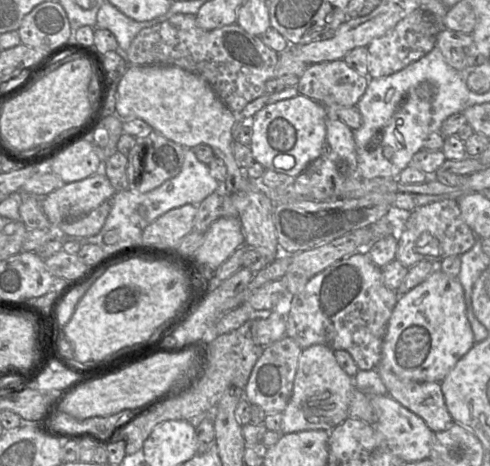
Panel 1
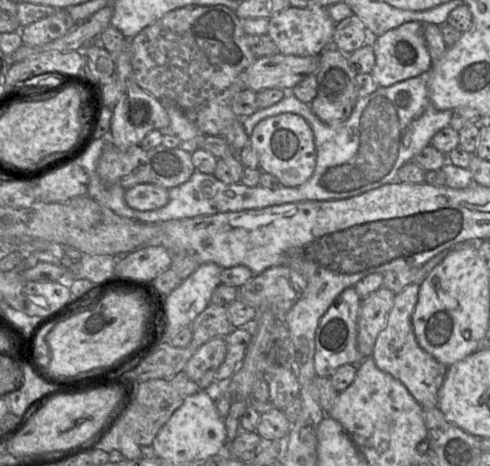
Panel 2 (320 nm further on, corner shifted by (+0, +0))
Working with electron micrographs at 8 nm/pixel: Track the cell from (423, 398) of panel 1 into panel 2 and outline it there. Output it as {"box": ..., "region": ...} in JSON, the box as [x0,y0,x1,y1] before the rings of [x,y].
{"box":[371,283,449,409],"region":[[[411,283],[395,294],[393,307],[385,326],[376,338],[371,358],[380,370],[402,382],[424,409],[430,409],[438,406],[438,393],[449,366],[438,362],[416,339],[411,318],[418,300],[419,288],[419,284]]]}

